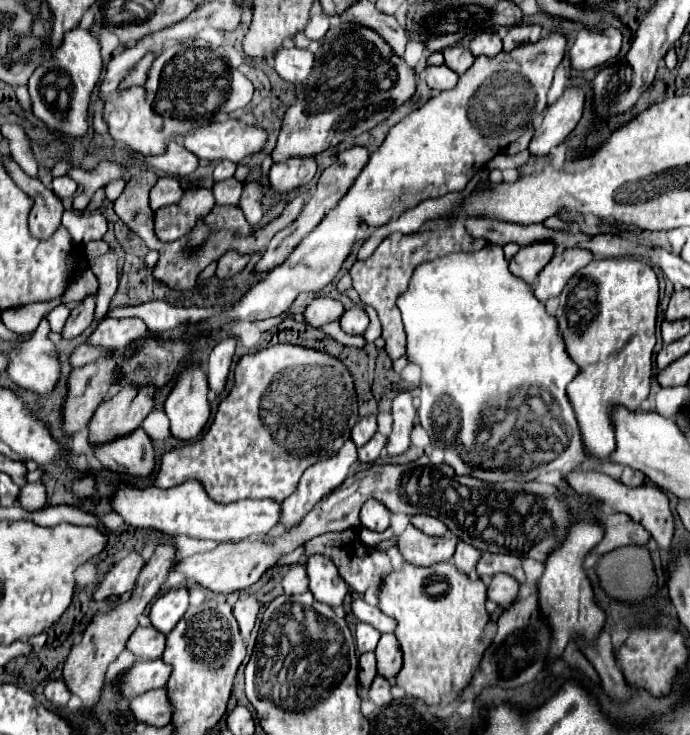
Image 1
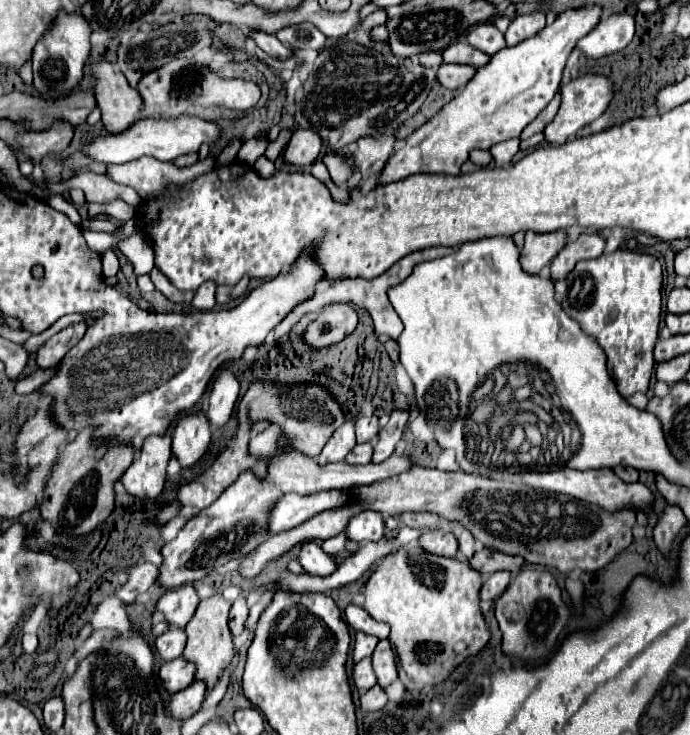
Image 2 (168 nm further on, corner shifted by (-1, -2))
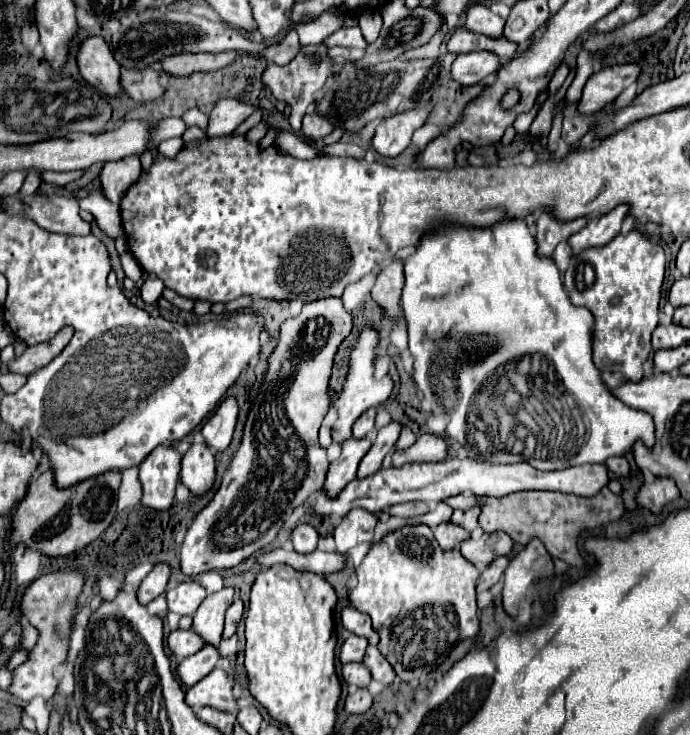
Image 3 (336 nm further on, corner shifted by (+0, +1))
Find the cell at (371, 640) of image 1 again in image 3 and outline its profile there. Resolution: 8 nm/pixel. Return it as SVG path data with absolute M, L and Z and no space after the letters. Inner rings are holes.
M350 635L340 647L340 661L342 663L360 663L366 647L368 647L368 641L364 637Z

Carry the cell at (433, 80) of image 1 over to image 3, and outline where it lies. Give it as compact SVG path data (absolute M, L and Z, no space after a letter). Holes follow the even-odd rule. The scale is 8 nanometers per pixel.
M474 51L474 53L464 53L458 55L458 59L452 65L452 77L464 85L476 85L488 75L498 73L502 67L502 59L494 55L492 51Z

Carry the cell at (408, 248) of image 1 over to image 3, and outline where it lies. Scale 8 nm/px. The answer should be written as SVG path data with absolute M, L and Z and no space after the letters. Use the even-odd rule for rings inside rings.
M394 259L390 265L382 267L380 277L372 289L372 299L384 307L386 315L390 315L392 319L402 317L400 311L400 293L404 287L404 279L402 279L402 261Z

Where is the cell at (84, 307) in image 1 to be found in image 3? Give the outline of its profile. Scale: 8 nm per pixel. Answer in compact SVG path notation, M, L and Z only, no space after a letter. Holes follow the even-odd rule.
M62 327L54 339L40 343L40 345L32 345L26 347L22 355L16 355L10 363L8 369L12 373L20 373L20 375L30 375L32 371L48 365L54 357L58 357L62 353L62 349L68 345L68 341L72 339L72 327Z

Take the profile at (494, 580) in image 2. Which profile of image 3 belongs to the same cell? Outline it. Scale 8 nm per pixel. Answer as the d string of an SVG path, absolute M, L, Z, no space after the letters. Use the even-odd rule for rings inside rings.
M496 557L496 559L482 571L482 575L480 575L480 579L478 579L478 591L486 591L486 589L490 589L492 585L496 585L506 567L508 567L508 557Z

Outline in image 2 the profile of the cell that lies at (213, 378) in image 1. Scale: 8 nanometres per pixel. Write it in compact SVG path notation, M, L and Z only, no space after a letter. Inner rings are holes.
M221 370L209 394L209 408L207 408L209 422L223 426L231 418L237 396L239 396L239 382L235 374L231 370Z

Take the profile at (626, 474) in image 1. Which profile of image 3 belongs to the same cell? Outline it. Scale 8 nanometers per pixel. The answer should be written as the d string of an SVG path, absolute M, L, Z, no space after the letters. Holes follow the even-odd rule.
M610 457L608 461L606 461L606 467L614 473L614 475L628 475L630 473L630 465L628 465L628 461L626 461L626 457Z

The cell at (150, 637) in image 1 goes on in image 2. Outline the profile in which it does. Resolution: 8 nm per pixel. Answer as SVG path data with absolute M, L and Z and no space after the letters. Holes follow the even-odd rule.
M169 628L167 632L163 632L161 636L155 638L155 652L163 658L163 660L173 660L181 656L181 650L185 648L185 632L183 630L173 630Z

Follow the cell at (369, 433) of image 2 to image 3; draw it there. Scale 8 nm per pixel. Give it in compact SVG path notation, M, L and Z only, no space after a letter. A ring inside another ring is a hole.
M370 407L368 411L364 411L364 413L356 419L356 423L354 423L354 427L352 427L352 437L354 437L354 439L366 437L366 435L374 429L374 417L376 417L376 409L374 409L374 407Z

